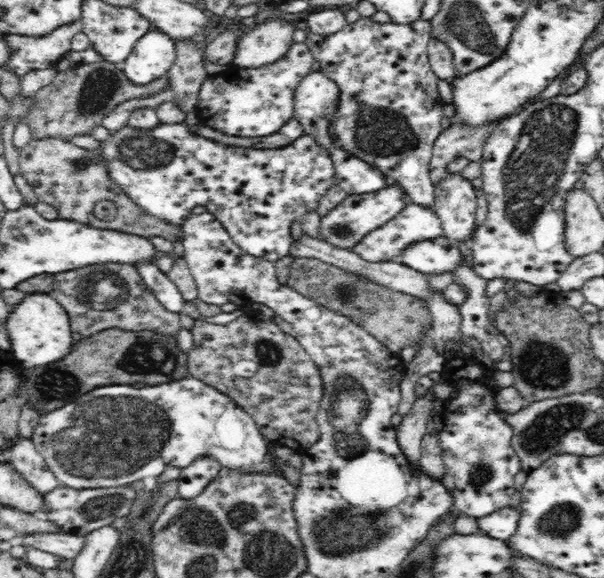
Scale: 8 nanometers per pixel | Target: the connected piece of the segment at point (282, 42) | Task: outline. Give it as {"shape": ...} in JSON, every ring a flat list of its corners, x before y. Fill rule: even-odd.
{"shape":[[280,19,256,24,252,31,241,33,232,64,238,67,266,67,280,61,295,43,292,40,294,32,292,23]]}

